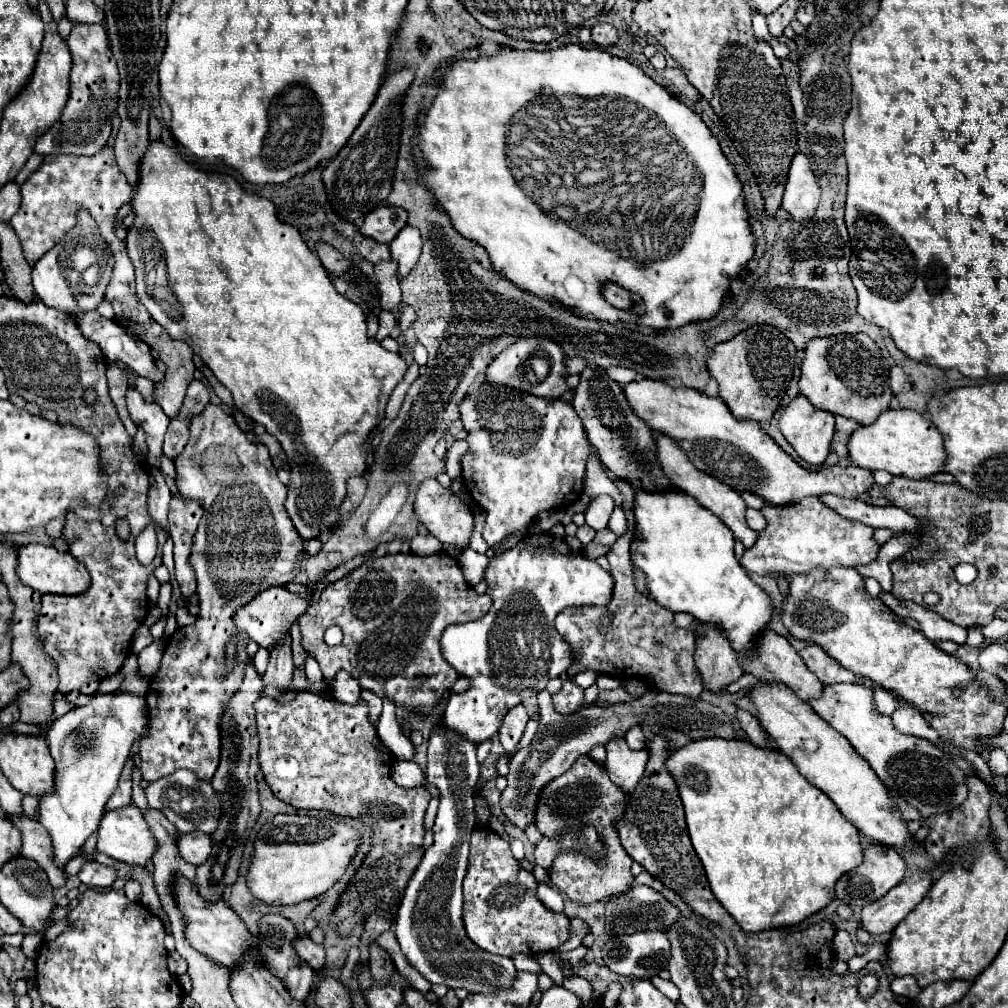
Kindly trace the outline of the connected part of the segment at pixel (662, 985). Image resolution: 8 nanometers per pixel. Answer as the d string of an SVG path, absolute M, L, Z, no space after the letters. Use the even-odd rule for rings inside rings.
M656 977L656 979L652 979L652 983L654 983L654 985L656 985L668 999L678 1001L678 987L676 987L672 981L664 981L664 979Z

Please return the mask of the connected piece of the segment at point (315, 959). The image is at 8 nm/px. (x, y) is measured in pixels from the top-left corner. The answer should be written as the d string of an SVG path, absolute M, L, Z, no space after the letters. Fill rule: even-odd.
M298 937L296 943L294 943L294 951L298 951L298 955L308 963L312 965L316 971L324 967L324 947L322 945L316 945L312 943L308 937Z

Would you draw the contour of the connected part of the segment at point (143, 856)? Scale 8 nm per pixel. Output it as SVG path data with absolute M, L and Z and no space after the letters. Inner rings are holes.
M126 805L114 811L106 811L100 827L96 851L114 857L124 863L146 865L152 859L156 841L148 831L148 825L136 805Z

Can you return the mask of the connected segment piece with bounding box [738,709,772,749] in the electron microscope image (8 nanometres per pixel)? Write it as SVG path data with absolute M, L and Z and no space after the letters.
M738 711L738 721L740 721L740 727L746 731L746 735L750 737L750 741L756 745L756 747L772 747L772 741L766 737L764 729L760 727L760 723L756 721L754 715L750 715L748 711Z

